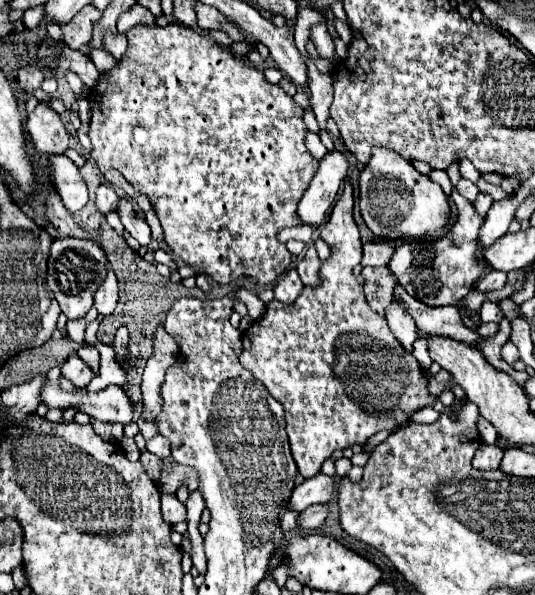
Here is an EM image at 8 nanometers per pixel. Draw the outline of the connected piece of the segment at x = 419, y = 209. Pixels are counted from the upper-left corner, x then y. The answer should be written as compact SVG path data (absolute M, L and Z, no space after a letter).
M374 148L370 162L360 174L360 212L372 234L384 240L432 236L438 234L450 222L450 204L442 188L436 182L432 182L428 176L420 174L408 160L396 156L396 152L386 148Z

